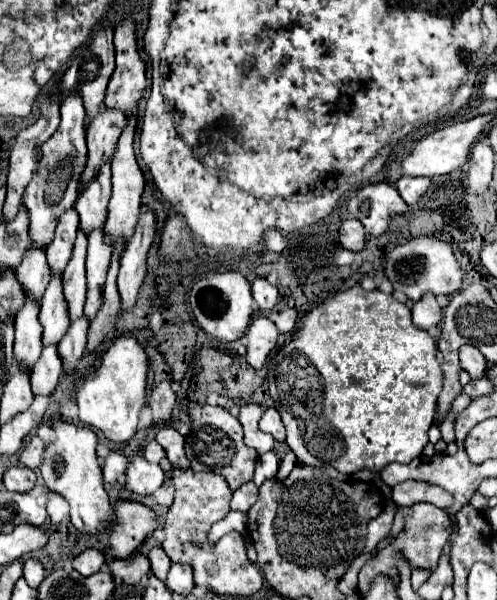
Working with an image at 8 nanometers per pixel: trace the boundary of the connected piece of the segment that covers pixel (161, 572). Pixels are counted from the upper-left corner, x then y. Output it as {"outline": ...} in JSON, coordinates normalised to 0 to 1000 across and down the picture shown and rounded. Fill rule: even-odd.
{"outline":[[[312,910],[312,913],[304,913],[304,920],[296,923],[296,930],[300,930],[300,937],[304,937],[304,953],[308,953],[316,963],[332,967],[332,963],[336,963],[336,953],[340,953],[340,943],[344,943],[344,933],[340,933],[340,927],[332,923],[332,917],[324,917],[320,910]]]}

